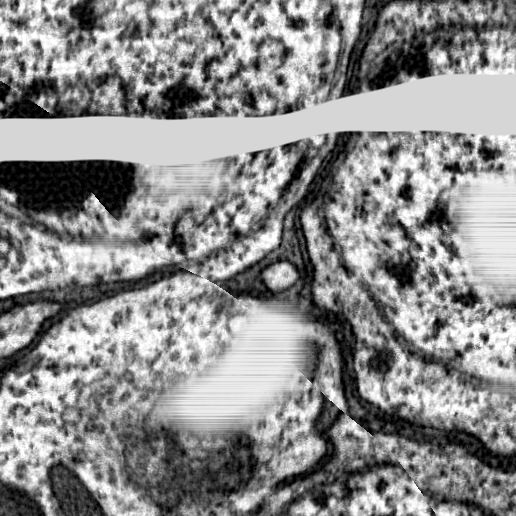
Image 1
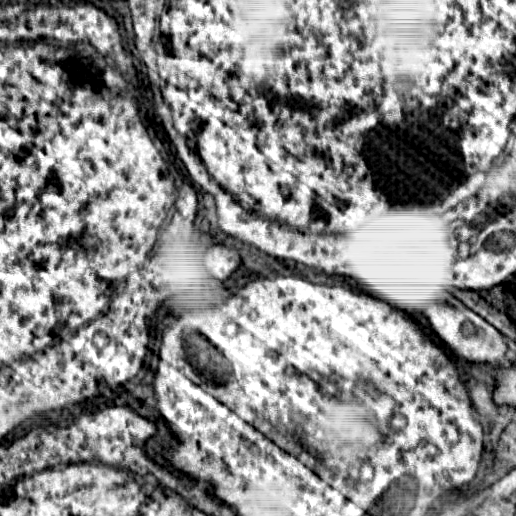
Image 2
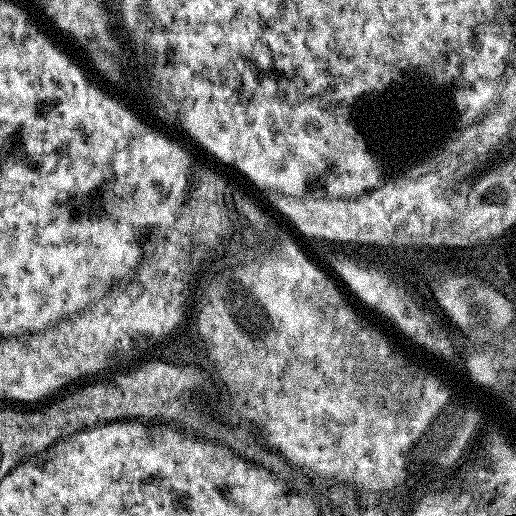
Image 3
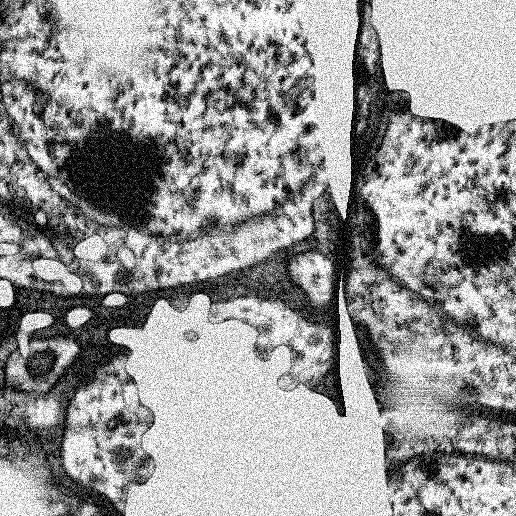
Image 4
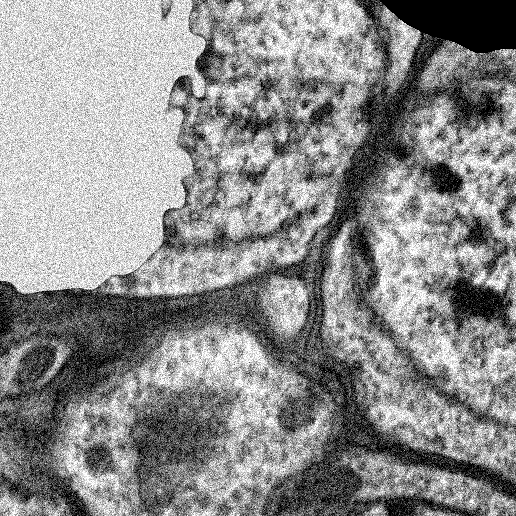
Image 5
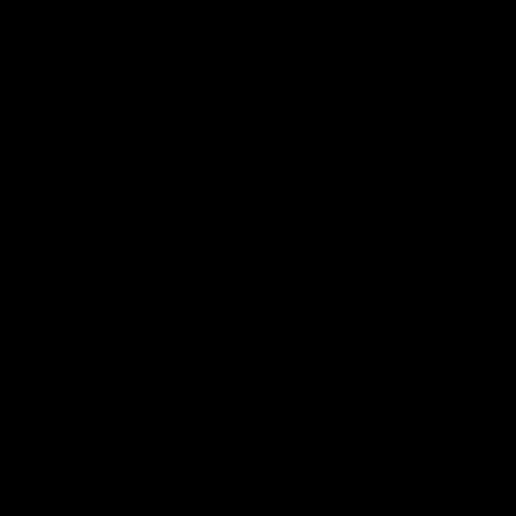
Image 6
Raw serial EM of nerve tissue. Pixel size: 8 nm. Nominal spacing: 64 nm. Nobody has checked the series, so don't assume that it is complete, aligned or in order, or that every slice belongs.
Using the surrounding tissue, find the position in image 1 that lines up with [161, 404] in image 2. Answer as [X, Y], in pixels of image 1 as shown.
[308, 402]

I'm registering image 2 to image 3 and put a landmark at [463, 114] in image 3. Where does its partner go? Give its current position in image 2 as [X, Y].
[467, 161]

